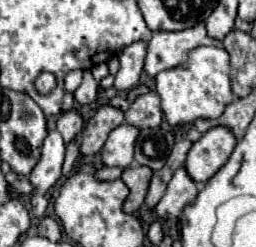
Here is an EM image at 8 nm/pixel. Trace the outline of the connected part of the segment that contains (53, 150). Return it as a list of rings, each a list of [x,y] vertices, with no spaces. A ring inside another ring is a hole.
[[[51,130],[43,142],[41,158],[37,166],[33,168],[29,182],[33,184],[33,198],[31,198],[31,210],[33,216],[41,218],[47,208],[47,190],[61,178],[61,166],[65,158],[65,142],[57,130]]]

